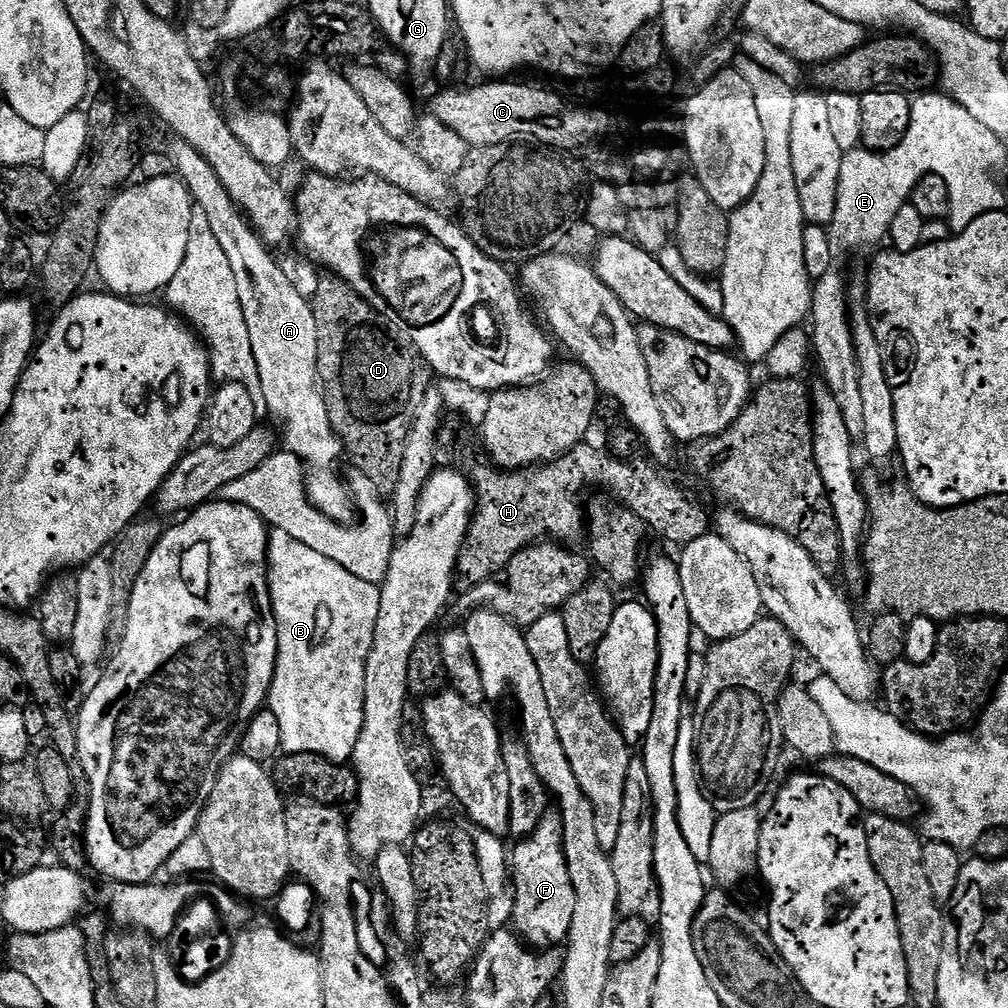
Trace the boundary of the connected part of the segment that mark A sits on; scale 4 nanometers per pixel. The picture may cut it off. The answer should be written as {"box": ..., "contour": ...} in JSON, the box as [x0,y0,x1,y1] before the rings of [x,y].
{"box":[170,142,345,469],"contour":[[[176,142],[170,149],[174,172],[184,181],[188,191],[192,193],[195,207],[210,218],[210,228],[214,230],[226,258],[230,258],[230,270],[234,274],[234,282],[238,285],[238,302],[242,302],[242,314],[246,317],[246,330],[250,330],[250,347],[254,349],[254,362],[258,362],[258,378],[262,382],[262,394],[266,397],[266,412],[278,423],[284,424],[282,444],[287,451],[292,452],[304,461],[309,469],[328,468],[339,456],[345,455],[344,445],[336,437],[332,429],[330,414],[326,410],[324,393],[316,375],[316,359],[318,358],[318,326],[314,322],[314,314],[309,297],[303,296],[292,285],[292,280],[280,269],[267,244],[261,240],[255,228],[248,223],[248,217],[226,194],[226,186],[218,182],[218,174],[214,174],[214,166],[194,150],[194,146]]]}

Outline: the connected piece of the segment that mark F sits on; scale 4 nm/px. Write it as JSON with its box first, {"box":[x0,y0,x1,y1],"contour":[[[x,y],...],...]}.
{"box":[510,810,574,950],"contour":[[[549,810],[542,818],[542,822],[535,828],[531,836],[523,837],[520,844],[510,852],[510,880],[516,884],[516,901],[512,904],[512,920],[515,931],[522,937],[525,945],[536,950],[548,950],[553,946],[560,946],[567,941],[568,931],[574,922],[574,886],[570,882],[570,870],[566,866],[564,853],[564,823],[560,821],[560,813]]]}

